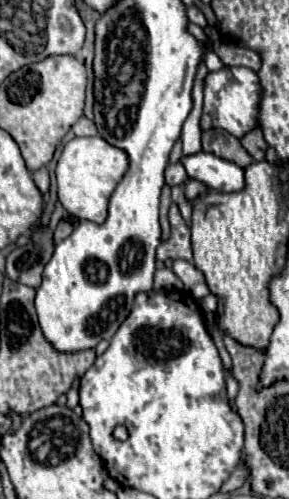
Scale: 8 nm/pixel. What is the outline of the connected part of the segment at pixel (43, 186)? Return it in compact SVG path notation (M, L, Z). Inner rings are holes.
M45 166L39 168L39 170L35 170L31 176L33 176L33 180L35 180L35 184L37 184L37 188L41 192L47 192L49 190L49 172L47 172Z

